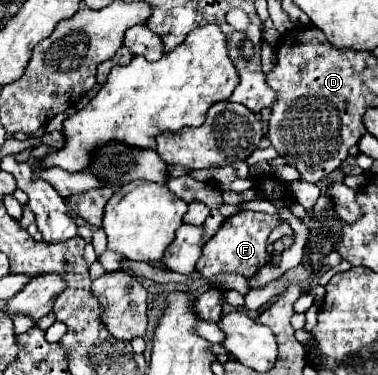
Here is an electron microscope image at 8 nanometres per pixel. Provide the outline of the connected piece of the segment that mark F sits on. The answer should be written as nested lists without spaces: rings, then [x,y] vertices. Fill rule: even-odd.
[[[239,211],[237,215],[227,217],[221,229],[205,243],[203,255],[197,261],[197,271],[205,279],[211,279],[219,273],[239,273],[247,279],[253,277],[269,261],[267,237],[277,223],[279,223],[279,217],[259,213],[259,211]]]

